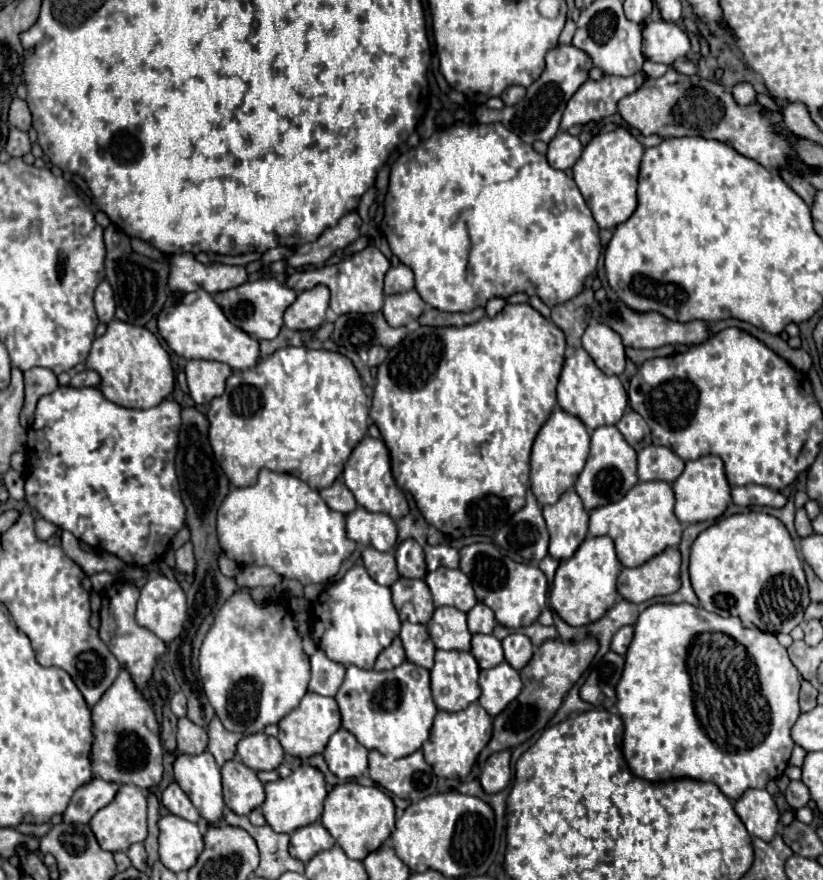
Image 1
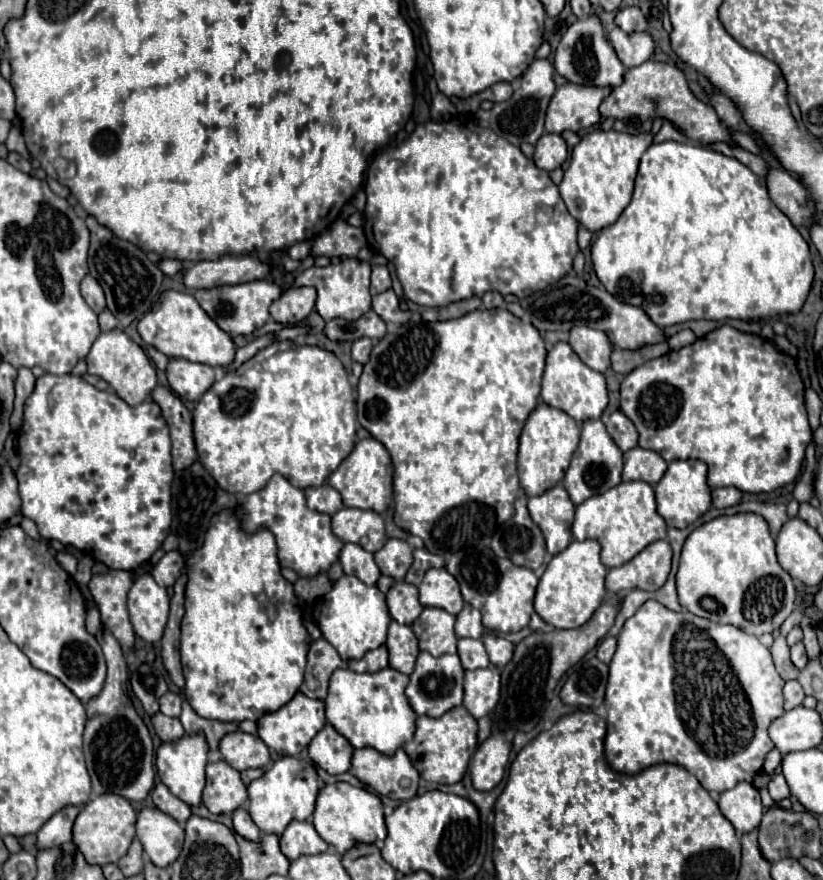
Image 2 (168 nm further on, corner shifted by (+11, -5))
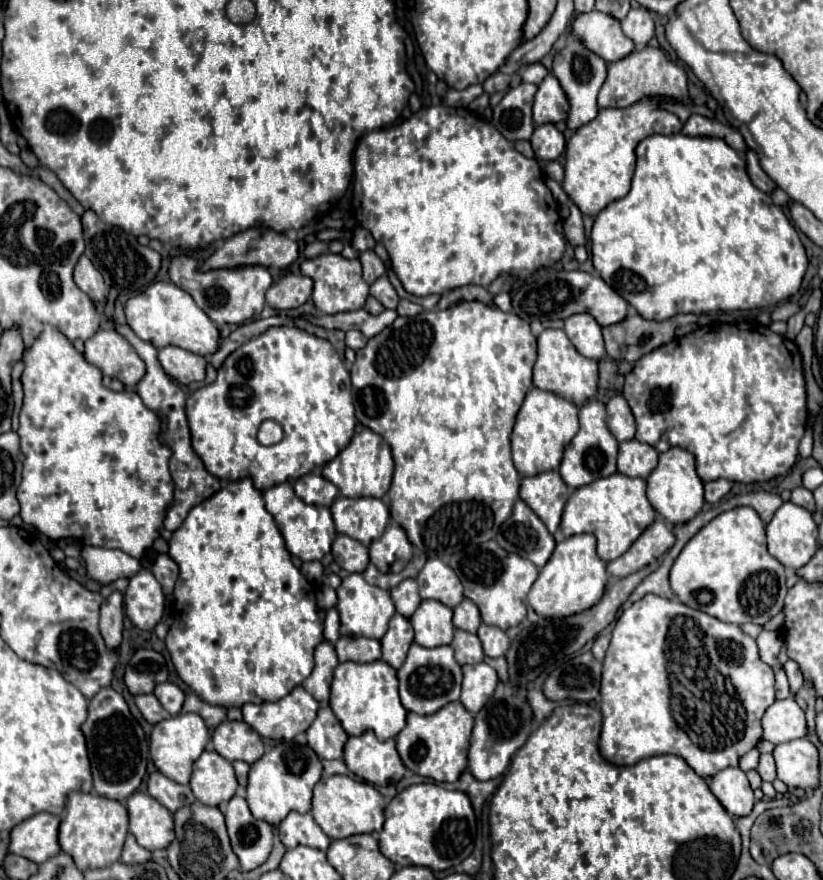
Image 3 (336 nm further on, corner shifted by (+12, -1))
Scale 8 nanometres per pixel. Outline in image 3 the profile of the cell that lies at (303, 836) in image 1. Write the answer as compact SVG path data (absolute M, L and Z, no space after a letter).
M290 812L278 826L280 840L286 848L296 848L296 846L310 846L318 850L328 850L330 838L322 832L322 828L314 822L312 814L298 814Z

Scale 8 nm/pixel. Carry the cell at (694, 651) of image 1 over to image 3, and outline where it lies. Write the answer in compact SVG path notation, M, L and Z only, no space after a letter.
M646 594L642 600L634 602L618 618L618 622L612 630L610 648L608 648L606 658L604 658L600 694L602 694L602 716L604 716L602 736L600 736L600 754L610 764L632 766L632 764L640 762L642 758L650 758L650 756L658 756L658 754L676 754L676 756L684 758L688 762L688 766L702 778L712 778L714 774L718 774L724 768L738 766L740 758L758 746L758 742L762 740L762 734L764 734L762 732L762 716L764 716L766 708L772 706L776 700L776 696L774 696L774 670L762 662L762 658L758 654L758 642L752 636L744 634L738 624L720 622L718 618L714 618L710 614L688 608L680 600L668 600L668 598L654 596L654 594Z

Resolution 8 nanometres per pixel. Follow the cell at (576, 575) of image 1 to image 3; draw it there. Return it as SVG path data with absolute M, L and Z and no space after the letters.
M592 534L570 536L556 544L550 560L540 570L538 580L532 584L528 602L542 618L574 616L590 610L600 602L600 598L604 596L606 580L606 562L600 560L596 554L596 538L592 538Z

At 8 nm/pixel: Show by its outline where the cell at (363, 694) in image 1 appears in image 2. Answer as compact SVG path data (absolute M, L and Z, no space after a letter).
M337 668L331 674L329 696L325 698L327 722L343 734L353 748L377 748L391 756L397 748L409 742L415 734L415 712L405 698L409 676L385 668L379 672L357 674L349 668Z

